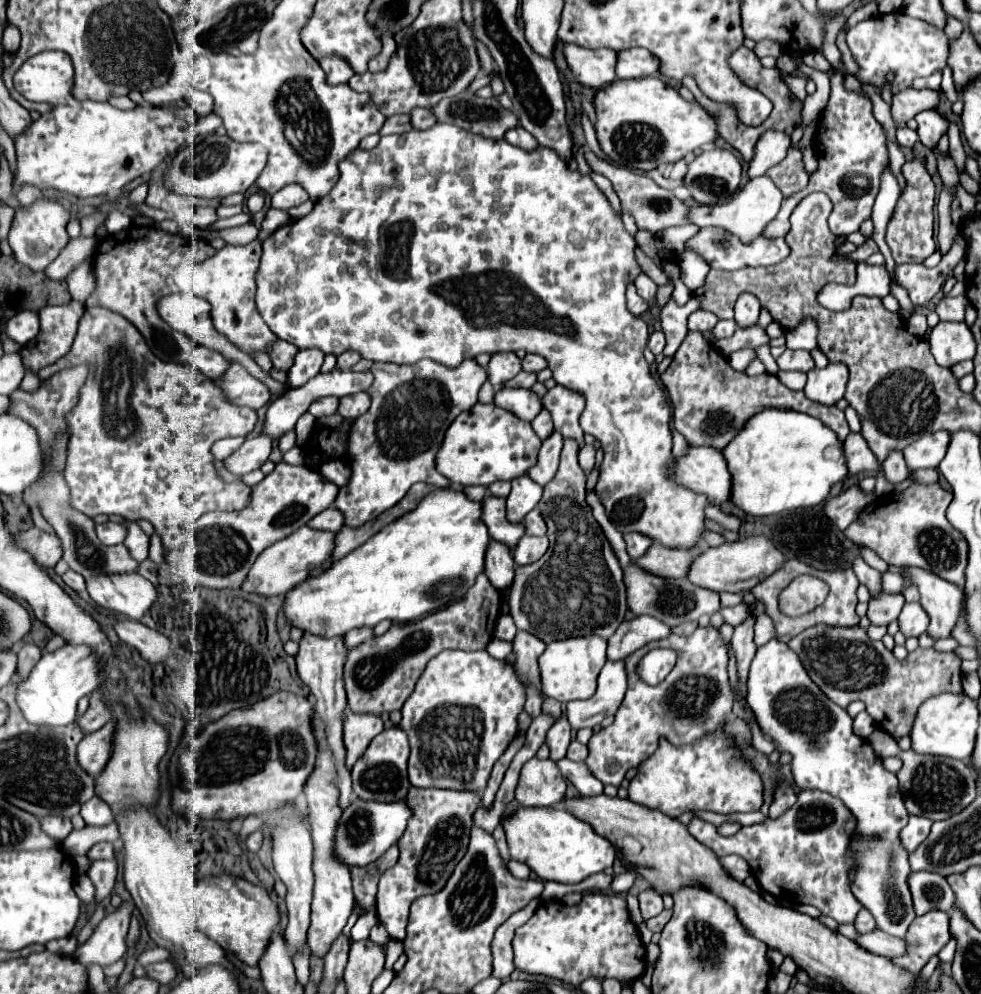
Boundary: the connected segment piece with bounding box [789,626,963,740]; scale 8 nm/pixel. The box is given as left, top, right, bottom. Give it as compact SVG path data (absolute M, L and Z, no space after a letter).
M813 626L797 634L789 646L797 652L807 674L829 700L841 708L847 708L853 700L863 700L867 714L893 740L909 736L913 718L917 716L921 702L925 702L929 696L941 692L963 692L959 668L961 660L953 652L943 654L935 652L933 648L917 648L903 662L899 662L895 660L893 652L883 646L883 642L871 642L867 638L867 630L859 626Z

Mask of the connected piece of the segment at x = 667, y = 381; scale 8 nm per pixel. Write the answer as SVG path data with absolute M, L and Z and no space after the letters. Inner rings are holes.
M701 332L687 334L675 352L671 366L661 374L661 382L665 384L673 406L673 426L691 446L711 446L715 450L723 450L729 440L733 440L743 430L745 422L765 408L789 408L811 414L833 428L841 440L845 440L849 434L849 424L843 410L837 406L809 402L803 390L789 390L773 374L765 372L751 378L745 372L733 370L727 358L713 344L709 344Z

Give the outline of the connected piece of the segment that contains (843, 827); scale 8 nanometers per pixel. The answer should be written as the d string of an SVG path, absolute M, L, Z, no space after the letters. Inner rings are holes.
M801 790L793 808L781 818L765 818L761 824L743 826L735 836L719 836L717 828L701 818L693 818L687 826L689 832L719 858L737 854L751 866L751 874L761 888L773 894L777 900L787 898L795 904L811 904L821 910L823 916L831 916L839 924L853 924L861 902L851 892L849 872L853 866L853 830L855 822L845 804L821 790Z

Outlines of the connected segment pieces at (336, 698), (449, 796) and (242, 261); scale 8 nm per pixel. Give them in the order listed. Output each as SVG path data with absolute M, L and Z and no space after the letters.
M303 634L303 640L299 644L299 654L295 658L297 662L297 672L299 678L309 686L311 694L315 696L315 714L323 726L325 740L329 744L329 750L333 752L335 760L335 786L339 790L339 806L345 810L351 800L351 776L345 766L345 744L343 744L343 712L347 708L347 698L345 698L345 688L343 688L343 664L345 664L345 646L343 638L319 638L311 634Z
M411 788L407 794L407 806L411 818L407 830L399 838L399 860L395 866L383 872L377 892L377 918L385 926L389 938L405 940L409 906L415 898L437 894L445 888L445 882L453 874L457 862L465 856L471 834L471 816L479 806L479 796L473 792L439 790L439 788Z
M255 238L253 242L245 246L233 246L227 244L225 248L217 250L215 256L193 262L185 268L181 268L175 276L175 284L179 290L197 294L199 298L205 298L211 304L211 318L213 326L219 334L225 334L233 346L237 346L241 352L255 356L257 352L269 352L269 346L277 340L273 330L265 326L265 320L257 312L255 306L255 290L257 290L257 270L261 262L261 246L263 242Z

